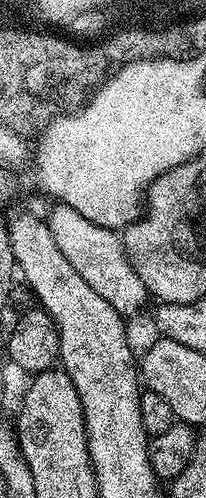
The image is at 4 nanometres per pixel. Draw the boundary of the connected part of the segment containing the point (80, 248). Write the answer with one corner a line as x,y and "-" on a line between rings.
60,202
52,205
54,208
47,215
47,223
51,230
51,238
55,238
55,246
63,250
63,258
75,266
75,271
79,273
79,278
99,294
99,298
104,298
115,306
115,310
122,318
130,318
147,301
147,293
143,278
135,274
131,262
125,253
125,246
122,237
114,229
104,228
91,218
83,218
79,210
75,210
70,204

